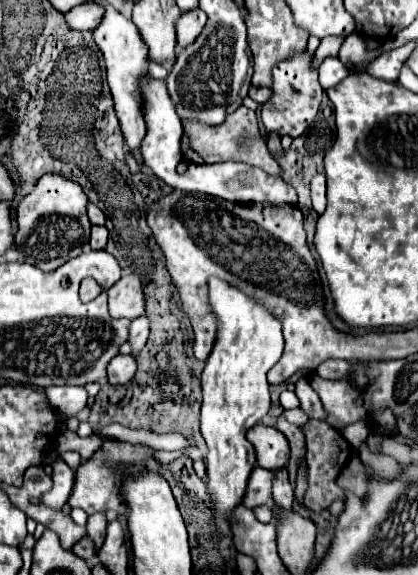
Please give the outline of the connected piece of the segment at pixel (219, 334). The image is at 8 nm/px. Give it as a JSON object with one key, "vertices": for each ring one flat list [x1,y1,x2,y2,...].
{"vertices":[[208,278,208,304,216,316,216,342,214,348,206,360,204,372,202,372,202,422,200,432,206,440,208,454,206,454,206,468,208,468,208,494,214,502,214,508,228,520,228,514,232,508,236,508,242,502,248,476,252,472,252,466,256,462,254,448,246,440,246,430,260,422,260,418,270,408,270,394,268,394,268,382,266,374,268,370,278,362,284,348,282,338,282,324,262,302,254,302,254,298,242,294,238,288,228,286,228,282,220,278]]}

